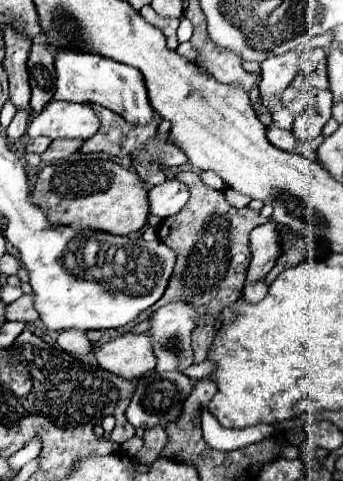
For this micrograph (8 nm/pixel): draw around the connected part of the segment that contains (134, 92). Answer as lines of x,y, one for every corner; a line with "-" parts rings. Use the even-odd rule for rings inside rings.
52,48
52,52
54,52
54,66
58,72
56,92
52,100
100,104
104,108
114,110
134,126
146,126
154,120
154,110
146,94
144,78
136,68
120,64
110,58
102,58
100,54
88,54
72,48

